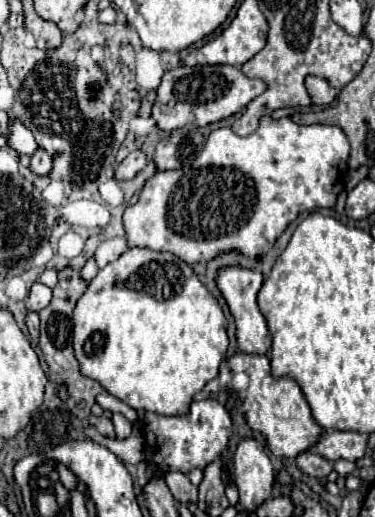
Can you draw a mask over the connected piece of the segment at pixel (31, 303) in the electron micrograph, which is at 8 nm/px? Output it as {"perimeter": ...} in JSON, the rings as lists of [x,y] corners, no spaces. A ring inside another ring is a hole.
{"perimeter":[[[34,283],[30,289],[30,295],[26,299],[26,311],[28,313],[40,313],[44,307],[48,307],[50,299],[52,299],[52,291],[46,285]]]}

